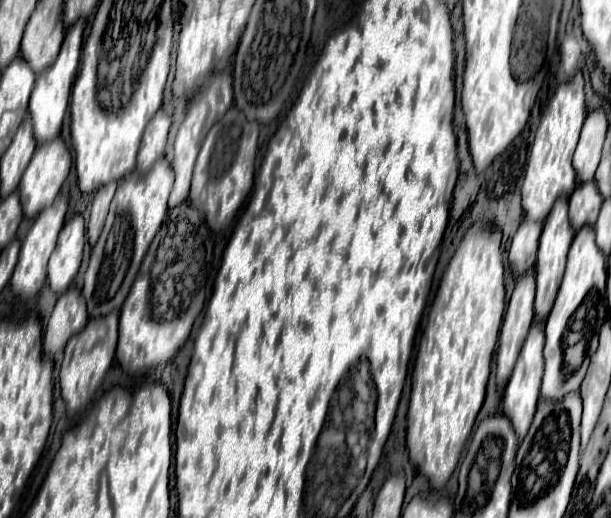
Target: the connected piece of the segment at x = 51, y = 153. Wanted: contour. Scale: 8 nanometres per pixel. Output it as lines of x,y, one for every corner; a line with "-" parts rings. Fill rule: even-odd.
53,138
51,142
43,142
43,146
37,144
35,154
31,156
31,162
29,162
29,166
23,172
23,178
19,182
21,206
23,206
23,214
27,218
35,218
35,214
41,208
45,208
47,204
51,204
55,200
55,196
61,192
63,182
67,180
69,168
71,168
71,154
67,152
61,138

